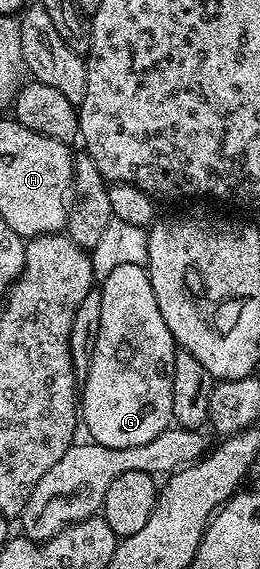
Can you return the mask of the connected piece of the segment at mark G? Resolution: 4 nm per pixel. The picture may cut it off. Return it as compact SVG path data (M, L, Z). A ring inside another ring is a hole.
M119 265L107 273L105 279L100 280L99 290L103 297L103 321L99 321L99 341L95 341L95 353L89 366L89 374L84 376L83 386L79 391L79 415L83 420L83 427L89 430L88 438L99 445L107 445L111 449L131 449L131 445L147 445L159 433L166 431L174 422L173 398L171 385L175 373L175 357L178 353L177 343L173 340L171 329L167 329L167 321L163 321L163 313L159 313L159 301L155 301L155 289L151 289L151 277L145 267L139 265Z

